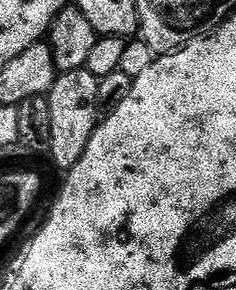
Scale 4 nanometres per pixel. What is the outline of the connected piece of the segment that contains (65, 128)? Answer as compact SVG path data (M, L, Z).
M86 67L56 75L55 84L47 96L50 121L52 122L52 142L49 158L62 170L69 170L85 154L89 138L101 120L101 109L97 90L100 79L88 72Z

